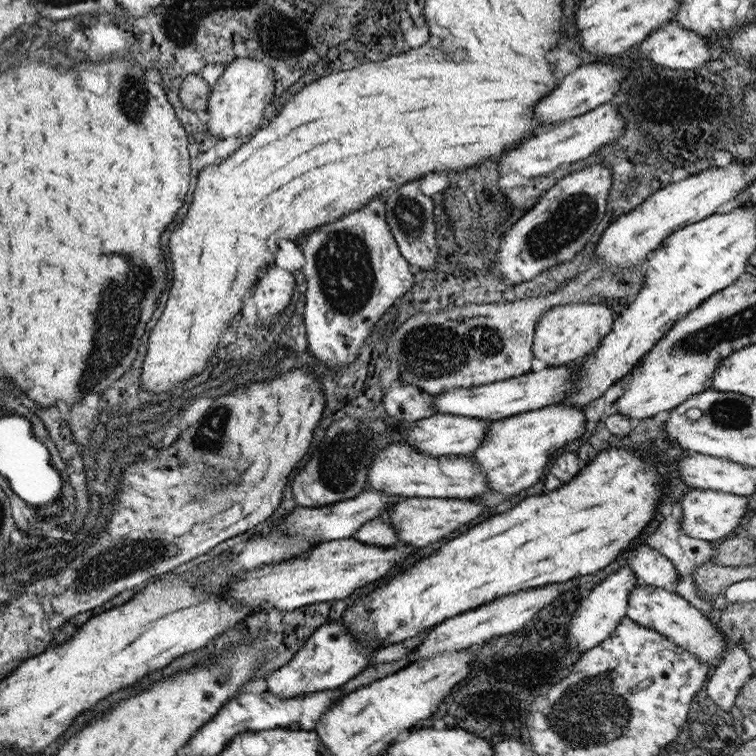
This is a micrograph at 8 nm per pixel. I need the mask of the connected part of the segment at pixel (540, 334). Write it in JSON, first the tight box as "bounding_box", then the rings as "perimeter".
{"bounding_box":[534,302,614,367],"perimeter":[[[582,302],[550,308],[540,316],[534,330],[534,357],[544,360],[550,367],[578,362],[596,351],[602,339],[611,331],[614,321],[609,303],[601,305]]]}

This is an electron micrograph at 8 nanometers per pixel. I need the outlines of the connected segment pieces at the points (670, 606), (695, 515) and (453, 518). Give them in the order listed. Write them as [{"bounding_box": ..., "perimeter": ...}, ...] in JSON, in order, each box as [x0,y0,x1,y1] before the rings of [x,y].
[{"bounding_box":[627,583,730,664],"perimeter":[[[642,583],[636,585],[628,593],[627,617],[635,623],[662,633],[676,645],[694,653],[704,663],[720,664],[720,661],[726,657],[726,651],[730,649],[724,636],[714,627],[705,613],[691,606],[684,597],[669,588],[656,588]]]},{"bounding_box":[681,489,748,542],"perimeter":[[[693,489],[682,496],[681,520],[682,530],[686,536],[698,540],[717,542],[722,538],[733,535],[740,520],[746,516],[748,500],[744,496],[737,496],[712,490]]]},{"bounding_box":[379,498,490,548],"perimeter":[[[398,498],[387,506],[379,518],[386,518],[390,526],[394,528],[396,536],[404,544],[416,546],[418,548],[428,546],[438,540],[450,538],[454,532],[467,522],[474,520],[484,511],[490,512],[490,508],[480,505],[468,499],[422,499],[422,498]]]}]

